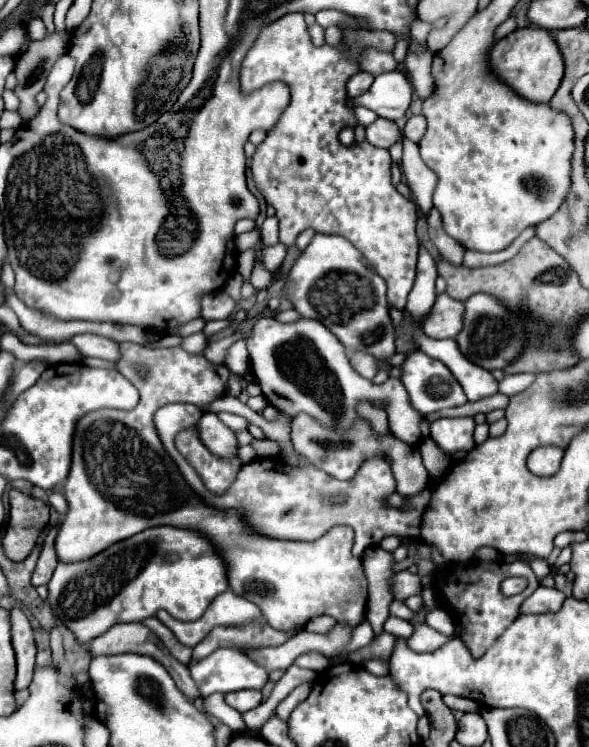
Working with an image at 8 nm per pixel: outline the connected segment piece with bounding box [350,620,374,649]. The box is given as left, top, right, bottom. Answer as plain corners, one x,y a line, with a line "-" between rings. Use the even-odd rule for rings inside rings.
364,620
360,626
356,626
356,628
352,630
350,641
358,641
359,649
369,644
373,638
374,632
372,626
370,626
370,622
368,622
368,620

